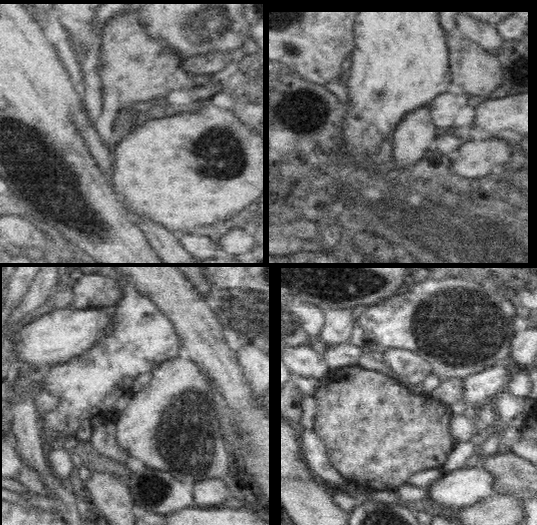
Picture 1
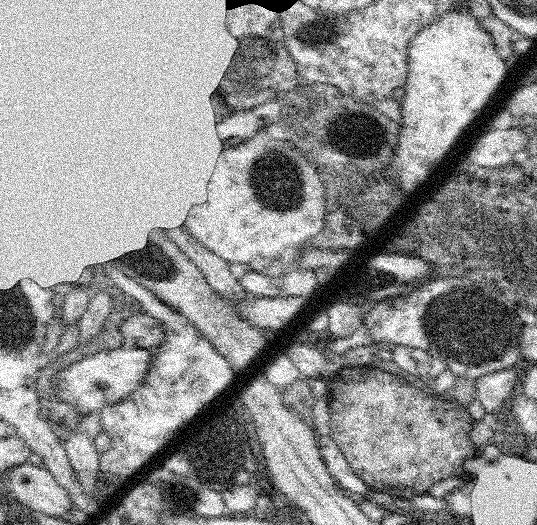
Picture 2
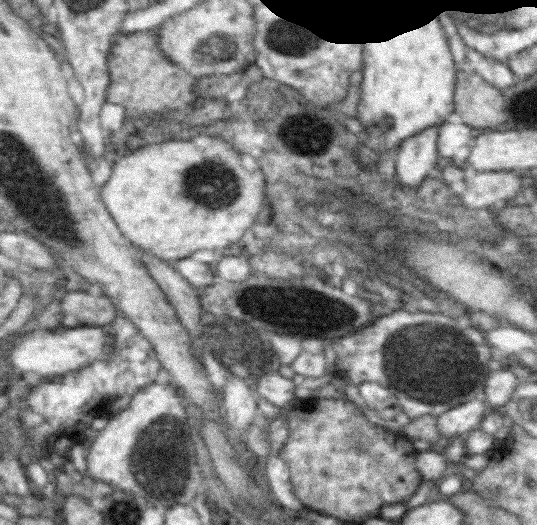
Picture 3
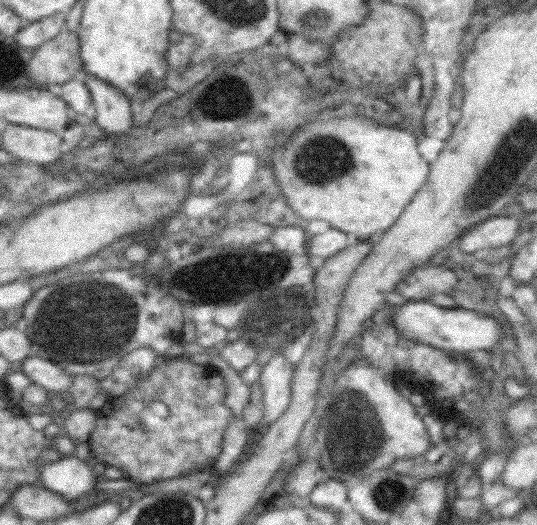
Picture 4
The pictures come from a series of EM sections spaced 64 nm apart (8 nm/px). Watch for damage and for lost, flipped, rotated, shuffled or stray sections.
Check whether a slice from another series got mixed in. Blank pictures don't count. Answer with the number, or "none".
none

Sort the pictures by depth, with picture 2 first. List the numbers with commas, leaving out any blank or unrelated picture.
2, 1, 3, 4

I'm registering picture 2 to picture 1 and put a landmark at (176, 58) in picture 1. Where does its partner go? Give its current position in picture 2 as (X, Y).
(223, 90)

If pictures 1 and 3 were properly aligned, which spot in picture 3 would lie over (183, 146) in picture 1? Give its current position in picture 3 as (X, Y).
(181, 171)

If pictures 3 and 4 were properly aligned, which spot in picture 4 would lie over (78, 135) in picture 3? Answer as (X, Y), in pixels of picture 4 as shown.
(452, 112)

